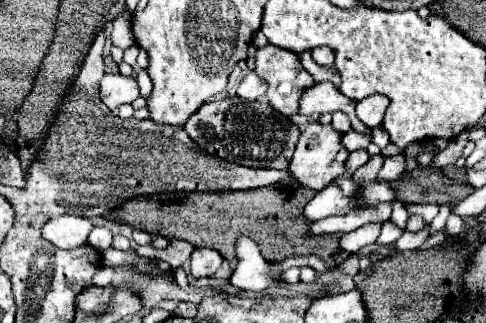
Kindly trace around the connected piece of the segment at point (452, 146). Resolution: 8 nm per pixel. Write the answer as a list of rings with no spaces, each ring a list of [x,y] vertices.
[[[463,131],[457,138],[451,138],[449,146],[445,150],[441,150],[441,152],[435,154],[433,166],[449,166],[449,164],[453,164],[463,154],[463,148],[465,148],[467,142],[469,142],[468,131]]]

